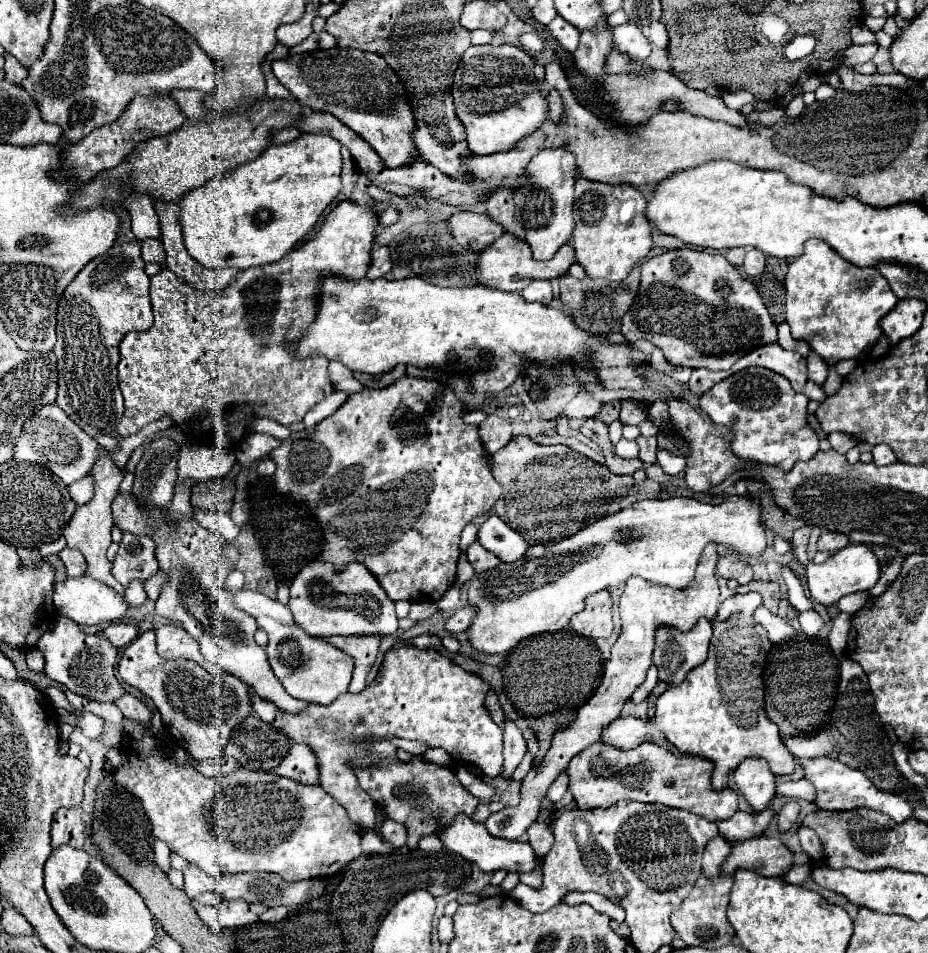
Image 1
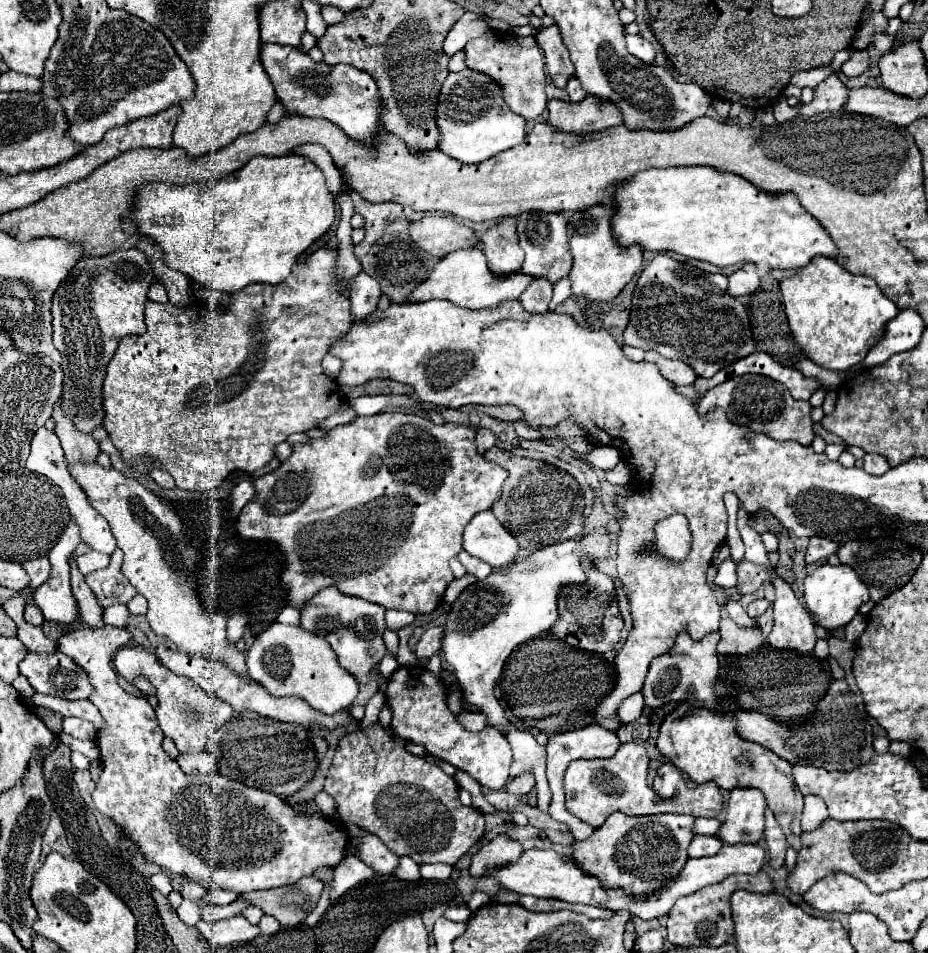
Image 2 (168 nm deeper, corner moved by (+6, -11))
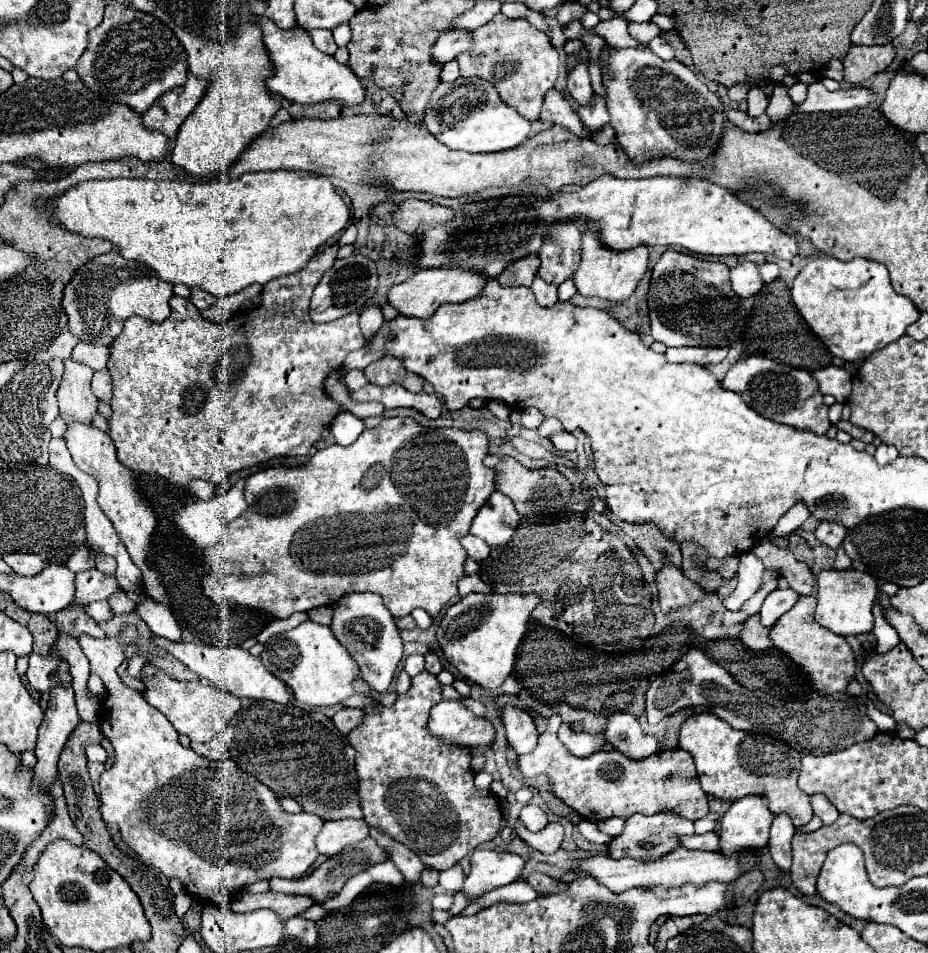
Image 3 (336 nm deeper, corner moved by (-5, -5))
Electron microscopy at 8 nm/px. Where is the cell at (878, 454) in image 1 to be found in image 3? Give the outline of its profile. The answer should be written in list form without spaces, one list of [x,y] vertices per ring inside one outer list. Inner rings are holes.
[[[879,445],[877,451],[875,451],[875,461],[877,461],[879,465],[889,465],[889,463],[893,463],[897,457],[899,457],[899,453],[897,453],[897,449],[891,447],[891,445]]]

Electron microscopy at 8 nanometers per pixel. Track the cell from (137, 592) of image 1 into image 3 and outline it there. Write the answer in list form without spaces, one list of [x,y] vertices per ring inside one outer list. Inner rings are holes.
[[[99,601],[99,603],[91,603],[87,607],[87,613],[95,619],[95,621],[111,621],[115,615],[111,613],[109,609],[109,603],[107,601]]]

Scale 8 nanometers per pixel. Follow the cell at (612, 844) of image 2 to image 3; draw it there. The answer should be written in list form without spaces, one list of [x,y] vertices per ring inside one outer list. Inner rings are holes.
[[[665,811],[665,813],[655,813],[655,815],[633,815],[625,821],[625,831],[619,837],[613,837],[611,843],[607,845],[607,853],[613,859],[623,859],[623,857],[633,857],[641,861],[651,861],[659,859],[675,849],[681,847],[679,837],[683,835],[693,835],[693,821],[679,817],[677,813]]]

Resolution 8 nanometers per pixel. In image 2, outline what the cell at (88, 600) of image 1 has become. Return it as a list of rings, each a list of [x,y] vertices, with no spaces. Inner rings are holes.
[[[74,521],[68,523],[62,539],[52,547],[48,559],[52,563],[50,577],[34,591],[34,605],[42,611],[46,621],[60,621],[74,625],[78,619],[76,599],[70,591],[68,555],[78,547],[80,535]]]

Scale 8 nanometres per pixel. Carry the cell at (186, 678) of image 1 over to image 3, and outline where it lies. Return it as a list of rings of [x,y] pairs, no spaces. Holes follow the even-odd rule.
[[[149,665],[145,667],[145,681],[147,685],[145,689],[145,697],[147,701],[157,707],[169,721],[171,725],[187,735],[193,743],[209,743],[213,737],[217,737],[225,723],[239,711],[241,701],[239,697],[233,697],[229,693],[223,693],[221,689],[207,685],[207,683],[199,683],[199,681],[177,681],[173,677],[169,677],[167,673],[163,673],[161,669]]]

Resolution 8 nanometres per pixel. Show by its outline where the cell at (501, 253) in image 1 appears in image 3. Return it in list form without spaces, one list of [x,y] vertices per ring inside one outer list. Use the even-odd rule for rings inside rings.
[[[433,267],[433,269],[423,269],[415,277],[411,277],[407,281],[395,285],[389,291],[389,303],[395,305],[401,315],[427,319],[443,303],[465,303],[469,299],[479,297],[483,293],[487,281],[489,281],[489,277],[485,273],[467,271],[467,269],[461,269],[461,267]]]

